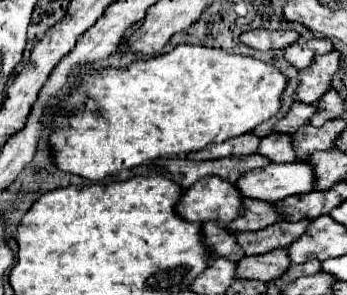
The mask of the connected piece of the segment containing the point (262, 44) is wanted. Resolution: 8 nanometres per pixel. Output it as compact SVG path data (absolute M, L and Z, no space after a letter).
M254 29L244 31L240 35L240 41L252 49L268 51L268 49L286 49L288 45L296 43L300 35L296 31L266 31L266 29Z

